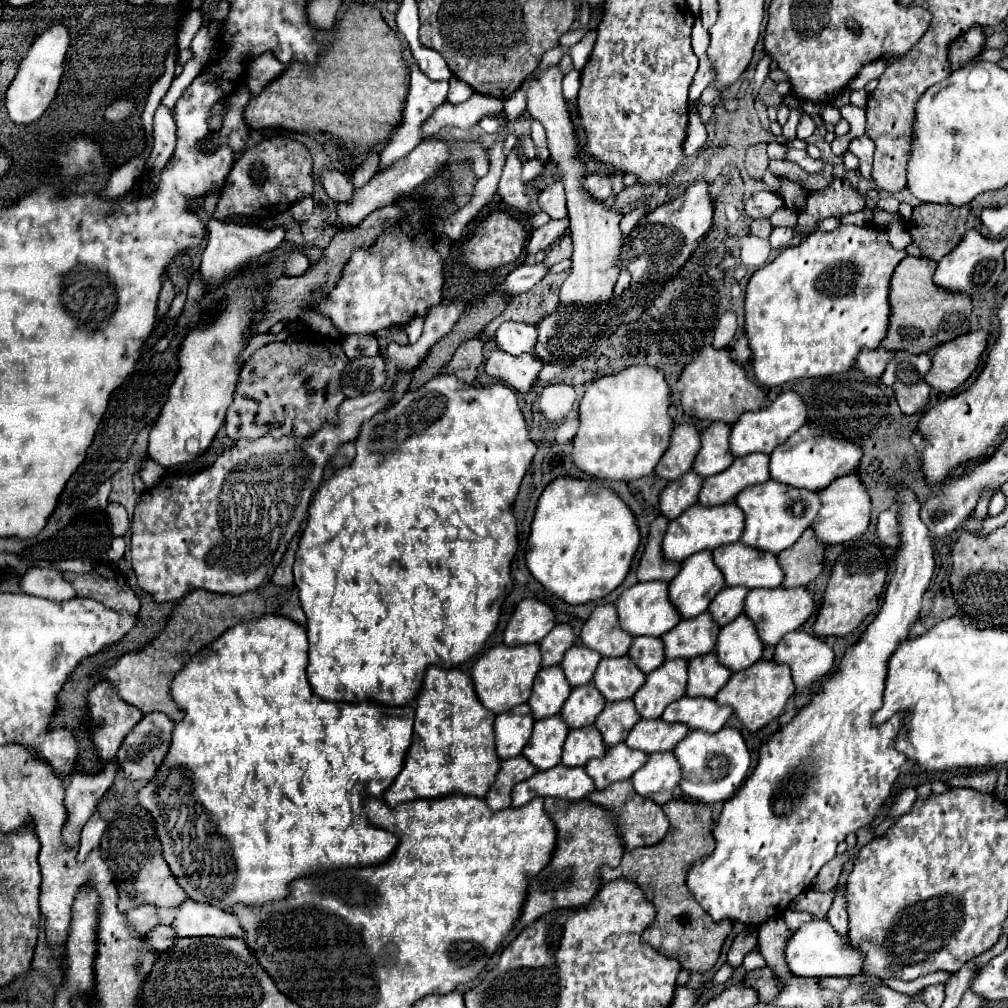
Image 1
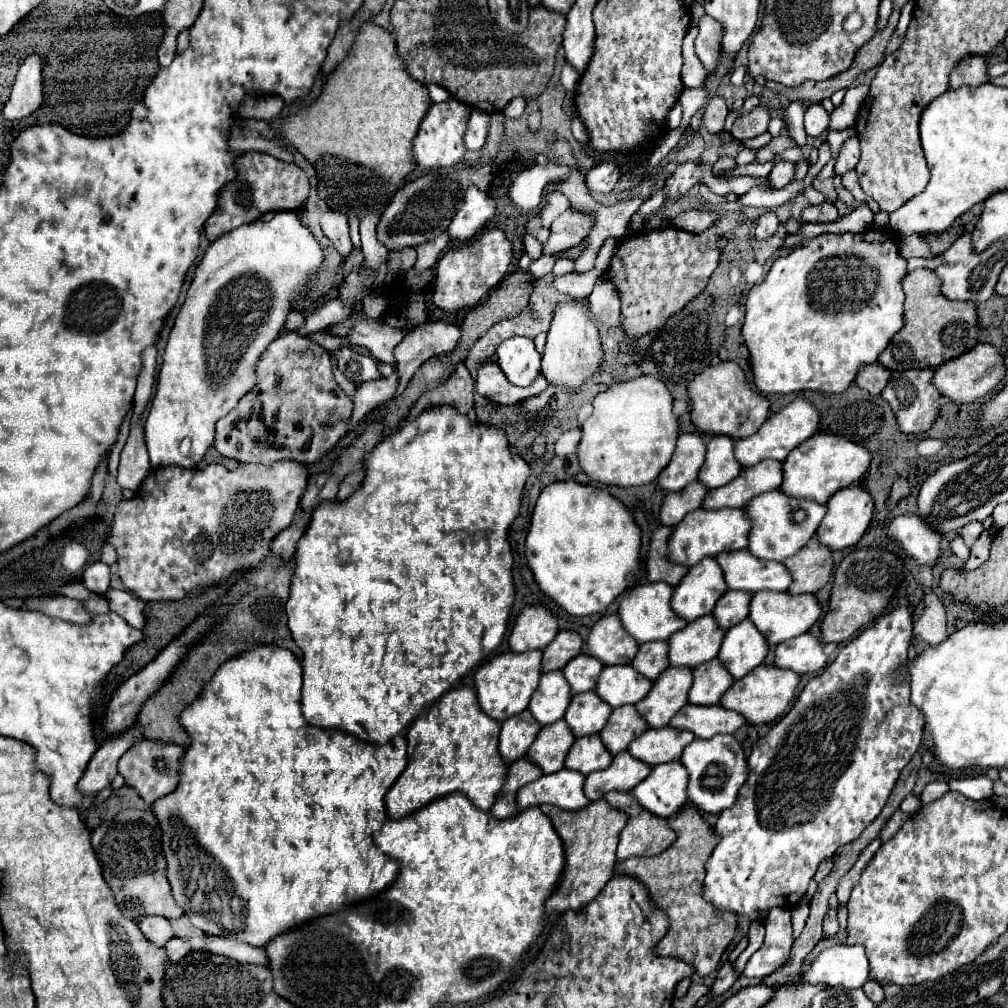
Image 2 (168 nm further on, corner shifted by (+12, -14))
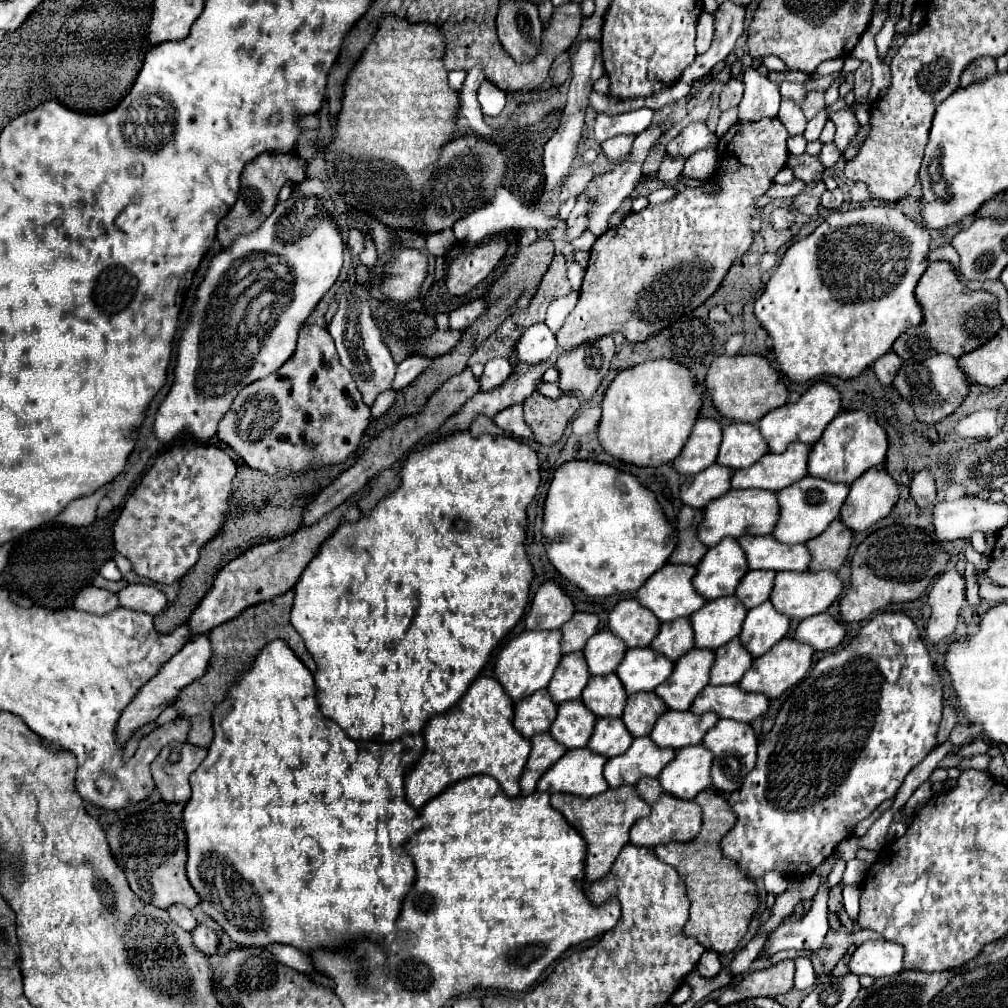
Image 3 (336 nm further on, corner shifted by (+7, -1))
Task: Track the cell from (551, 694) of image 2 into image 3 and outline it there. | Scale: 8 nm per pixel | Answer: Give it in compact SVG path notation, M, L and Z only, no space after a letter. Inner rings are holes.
M573 651L565 655L559 667L555 669L551 683L549 683L549 693L551 697L555 697L555 703L579 699L589 677L591 675L587 669L585 655L581 651Z

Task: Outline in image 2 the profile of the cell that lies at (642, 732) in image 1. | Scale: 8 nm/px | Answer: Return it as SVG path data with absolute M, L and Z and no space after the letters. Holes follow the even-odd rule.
M668 726L658 730L646 730L640 734L628 748L628 752L650 766L678 760L684 746L694 740L694 734L688 730L672 730Z

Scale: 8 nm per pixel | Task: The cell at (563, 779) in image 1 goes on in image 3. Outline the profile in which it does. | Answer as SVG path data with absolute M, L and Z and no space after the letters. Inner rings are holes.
M589 747L569 749L537 783L541 793L571 793L579 797L593 797L607 791L603 767L607 759L593 753Z

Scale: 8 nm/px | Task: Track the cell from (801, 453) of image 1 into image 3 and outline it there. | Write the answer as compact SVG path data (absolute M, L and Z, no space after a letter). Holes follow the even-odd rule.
M843 411L827 425L823 437L813 443L809 455L809 475L851 485L865 471L885 461L887 447L887 433L871 415L865 411Z

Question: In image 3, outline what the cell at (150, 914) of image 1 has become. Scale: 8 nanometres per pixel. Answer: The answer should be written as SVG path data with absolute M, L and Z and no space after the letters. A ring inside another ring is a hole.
M173 905L173 907L167 907L167 911L173 917L173 921L177 921L177 925L183 927L185 931L193 931L197 927L197 921L191 915L189 907L185 907L185 905Z

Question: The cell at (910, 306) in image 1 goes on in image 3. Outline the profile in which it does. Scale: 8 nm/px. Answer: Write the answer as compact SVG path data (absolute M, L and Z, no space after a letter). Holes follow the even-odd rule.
M935 261L927 267L925 275L917 285L917 301L923 307L925 319L921 325L913 327L909 333L903 333L895 341L893 351L901 359L909 359L909 357L927 359L933 357L935 353L961 357L987 343L1003 327L1003 319L999 317L997 311L997 297L983 289L981 291L967 289L947 261Z

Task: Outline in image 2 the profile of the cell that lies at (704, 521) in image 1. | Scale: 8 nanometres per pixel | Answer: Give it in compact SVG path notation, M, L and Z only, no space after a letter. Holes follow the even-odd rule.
M694 510L682 518L682 522L674 528L668 540L668 560L682 566L694 566L702 558L714 558L724 550L742 550L744 542L748 542L748 522L744 522L744 510Z

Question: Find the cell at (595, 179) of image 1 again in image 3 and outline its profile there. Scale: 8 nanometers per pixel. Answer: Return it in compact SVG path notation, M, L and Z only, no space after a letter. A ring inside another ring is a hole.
M615 135L607 141L603 141L603 153L611 159L611 161L623 161L633 145L633 135Z

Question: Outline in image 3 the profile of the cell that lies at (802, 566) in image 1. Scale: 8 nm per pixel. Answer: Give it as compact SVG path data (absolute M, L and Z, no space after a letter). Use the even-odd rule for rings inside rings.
M835 519L821 537L815 537L807 543L813 561L809 565L809 571L839 571L843 563L847 561L849 549L853 543L853 531L841 523L841 519Z

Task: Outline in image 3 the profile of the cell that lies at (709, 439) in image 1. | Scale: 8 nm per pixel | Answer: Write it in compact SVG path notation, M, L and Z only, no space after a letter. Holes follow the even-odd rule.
M731 423L723 431L723 443L717 463L735 469L745 469L757 463L769 451L761 431L751 423Z

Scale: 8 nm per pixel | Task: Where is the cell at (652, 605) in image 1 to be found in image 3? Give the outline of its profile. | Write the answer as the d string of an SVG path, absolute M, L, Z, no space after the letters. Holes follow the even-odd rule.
M667 563L663 569L659 569L641 589L641 593L637 593L637 599L641 605L645 605L647 609L651 609L655 613L655 617L659 617L659 621L673 621L679 617L689 617L691 613L695 613L697 609L701 609L707 599L701 597L695 587L693 587L693 577L697 573L697 567L693 565L673 565Z

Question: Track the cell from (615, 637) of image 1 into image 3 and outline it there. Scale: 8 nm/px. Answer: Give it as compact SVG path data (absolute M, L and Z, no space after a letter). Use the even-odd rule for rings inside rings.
M635 597L619 601L609 613L609 631L627 641L629 647L647 647L659 633L661 621Z

